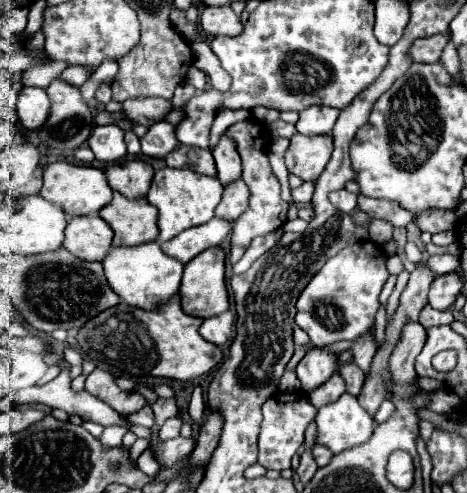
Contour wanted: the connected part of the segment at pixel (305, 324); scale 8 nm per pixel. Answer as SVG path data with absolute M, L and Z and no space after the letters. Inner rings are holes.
M372 240L346 246L334 258L330 258L302 290L296 302L296 324L310 336L310 342L316 346L338 340L356 340L374 324L376 300L388 276L386 254L382 248L376 248Z

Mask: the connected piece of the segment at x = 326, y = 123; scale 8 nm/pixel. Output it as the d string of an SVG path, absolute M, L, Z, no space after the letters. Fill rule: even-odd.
M324 106L306 108L304 112L300 112L300 120L296 124L296 130L306 136L330 134L336 120L338 120L338 114L340 114L338 108L324 108Z

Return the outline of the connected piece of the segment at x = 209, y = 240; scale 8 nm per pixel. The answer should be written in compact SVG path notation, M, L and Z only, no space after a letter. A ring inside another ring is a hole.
M214 216L210 222L188 228L188 230L180 232L178 236L174 236L172 240L162 242L162 248L168 256L174 256L182 264L186 264L188 260L192 260L206 248L220 246L226 240L226 236L230 234L230 230L232 230L232 222L220 220Z

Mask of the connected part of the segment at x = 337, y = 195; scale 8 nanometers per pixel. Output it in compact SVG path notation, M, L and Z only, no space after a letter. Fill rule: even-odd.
M336 190L336 192L330 194L330 202L332 202L338 210L350 214L350 212L356 208L356 194L350 194L350 192L346 192L346 190Z

